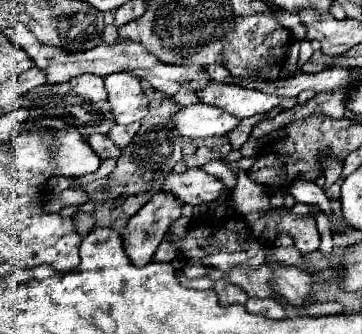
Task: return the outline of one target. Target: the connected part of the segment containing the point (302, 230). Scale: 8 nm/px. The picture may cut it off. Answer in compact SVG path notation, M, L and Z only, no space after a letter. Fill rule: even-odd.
M289 210L283 214L283 218L281 218L281 214L265 214L263 218L269 220L267 230L263 234L263 240L273 242L275 236L281 232L281 234L293 236L295 246L301 254L311 254L311 252L319 250L321 236L319 236L317 226L311 218L297 218Z

